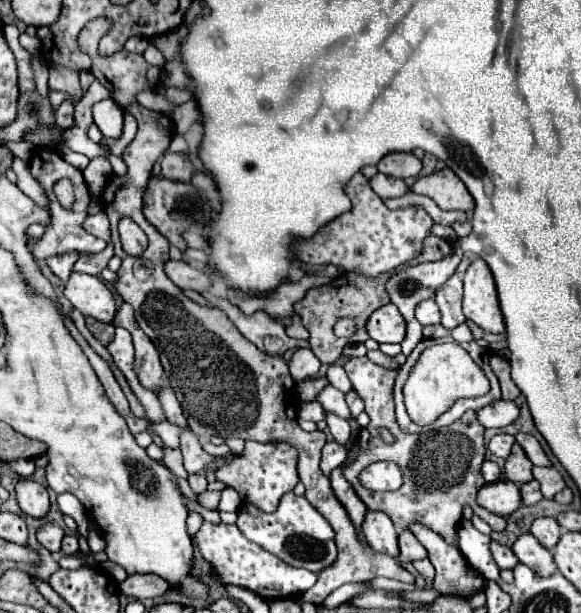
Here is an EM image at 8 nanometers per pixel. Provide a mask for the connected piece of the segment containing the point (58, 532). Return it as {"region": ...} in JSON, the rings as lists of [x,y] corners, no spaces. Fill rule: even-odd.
{"region":[[[47,523],[47,525],[41,525],[37,529],[37,541],[39,541],[39,545],[45,547],[45,549],[49,549],[51,553],[57,551],[57,541],[61,541],[61,539],[63,539],[63,529],[57,527],[57,525]]]}

